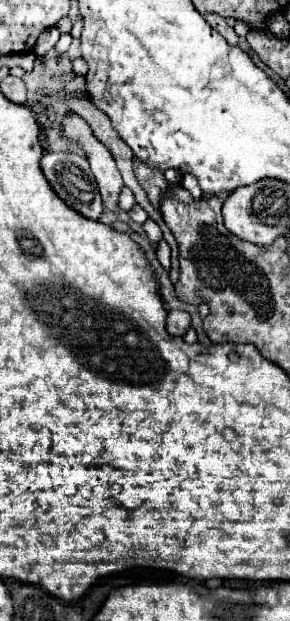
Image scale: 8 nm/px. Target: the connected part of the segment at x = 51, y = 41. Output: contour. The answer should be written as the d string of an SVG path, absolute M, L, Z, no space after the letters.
M57 29L43 33L43 35L37 39L37 45L35 45L35 53L37 53L37 55L45 55L49 49L53 49L53 47L55 47L55 43L59 41L59 35L61 35L61 33L59 33Z

